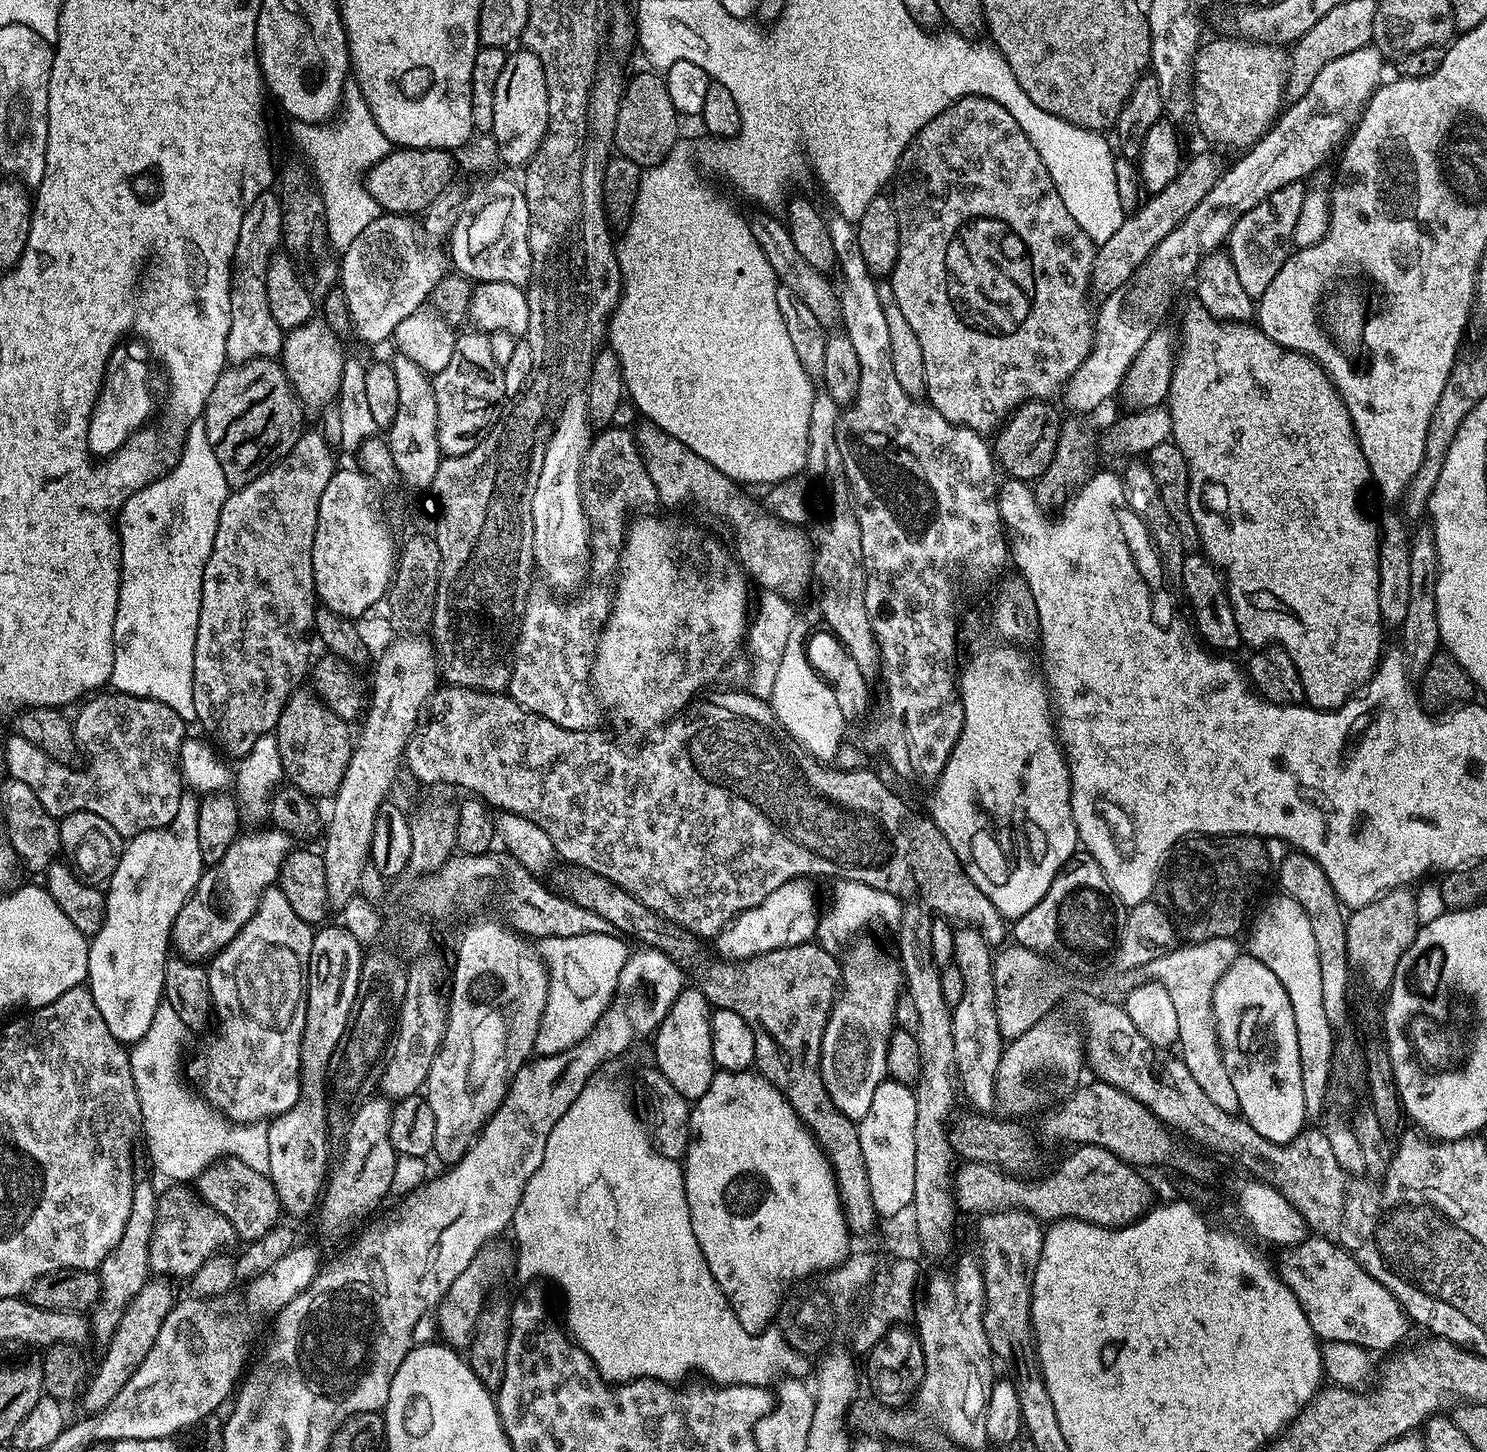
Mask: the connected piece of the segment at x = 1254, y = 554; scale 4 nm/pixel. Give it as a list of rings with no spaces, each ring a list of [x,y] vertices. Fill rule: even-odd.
[[[1194,306],[1184,312],[1184,325],[1180,328],[1180,340],[1178,336],[1178,351],[1174,356],[1166,407],[1172,418],[1171,443],[1182,450],[1188,462],[1190,518],[1194,518],[1194,526],[1198,526],[1203,555],[1222,570],[1241,641],[1245,645],[1253,644],[1251,647],[1256,650],[1265,646],[1284,648],[1298,670],[1298,678],[1304,687],[1304,700],[1317,710],[1342,707],[1368,683],[1375,672],[1385,647],[1386,628],[1381,621],[1378,606],[1378,558],[1382,532],[1377,521],[1375,524],[1364,513],[1364,491],[1370,488],[1372,475],[1366,454],[1362,454],[1362,446],[1356,437],[1350,414],[1333,386],[1332,379],[1325,374],[1324,367],[1318,361],[1305,352],[1283,348],[1278,342],[1274,342],[1274,338],[1266,338],[1259,326],[1248,322],[1218,320],[1205,308]]]

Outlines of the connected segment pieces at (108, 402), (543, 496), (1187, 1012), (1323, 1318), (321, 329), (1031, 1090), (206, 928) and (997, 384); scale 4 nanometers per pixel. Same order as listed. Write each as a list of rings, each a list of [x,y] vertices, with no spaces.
[[[121,342],[108,355],[108,365],[104,367],[104,383],[100,385],[100,397],[92,408],[92,416],[88,419],[88,451],[93,457],[107,458],[116,453],[125,442],[141,428],[149,423],[152,416],[152,384],[148,381],[149,353],[143,343]]]
[[[583,393],[567,398],[556,430],[545,443],[542,471],[534,490],[531,514],[534,518],[532,555],[535,567],[540,567],[549,589],[566,592],[583,585],[587,577],[590,525],[587,521],[586,504],[582,502],[582,478],[584,459],[594,434],[590,429],[588,407]]]
[[[1231,936],[1226,938],[1210,938],[1203,942],[1188,942],[1177,946],[1162,958],[1146,965],[1146,972],[1151,979],[1158,981],[1170,994],[1174,1002],[1174,1010],[1178,1010],[1178,1018],[1182,1021],[1182,1044],[1185,1044],[1183,1059],[1190,1074],[1194,1074],[1194,1082],[1206,1090],[1206,1098],[1218,1106],[1218,1110],[1239,1113],[1238,1094],[1234,1091],[1234,1082],[1230,1082],[1230,1074],[1224,1065],[1224,1051],[1219,1043],[1214,1042],[1216,1023],[1212,1013],[1214,986],[1218,986],[1218,978],[1226,974],[1229,966],[1238,955],[1237,941]]]
[[[1317,1234],[1309,1235],[1301,1244],[1293,1244],[1280,1256],[1280,1276],[1284,1279],[1284,1284],[1290,1291],[1296,1295],[1296,1300],[1300,1303],[1299,1311],[1310,1322],[1310,1326],[1314,1330],[1314,1334],[1321,1340],[1333,1340],[1334,1342],[1346,1342],[1357,1344],[1358,1347],[1362,1347],[1368,1350],[1372,1354],[1378,1354],[1378,1352],[1391,1353],[1393,1350],[1399,1349],[1401,1345],[1405,1343],[1404,1339],[1408,1336],[1408,1326],[1410,1327],[1410,1319],[1405,1312],[1403,1306],[1396,1300],[1394,1294],[1388,1289],[1383,1282],[1375,1275],[1368,1273],[1362,1265],[1357,1262],[1351,1252],[1340,1247],[1334,1241],[1327,1240],[1326,1237]]]
[[[322,318],[307,320],[302,326],[291,329],[285,335],[284,347],[280,349],[279,361],[284,365],[296,397],[305,409],[320,408],[337,399],[346,353],[340,345],[341,337]]]
[[[1049,1014],[1043,1016],[1034,1026],[1030,1026],[1030,1030],[1026,1030],[1026,1034],[1022,1034],[1018,1039],[1011,1041],[1005,1047],[1003,1054],[1000,1055],[998,1062],[998,1074],[996,1075],[996,1104],[998,1108],[1008,1115],[1008,1118],[1016,1118],[1012,1116],[1024,1116],[1027,1112],[1035,1110],[1040,1102],[1040,1092],[1036,1087],[1039,1086],[1040,1080],[1035,1076],[1035,1072],[1076,1072],[1080,1067],[1086,1064],[1086,1044],[1078,1036],[1076,1029],[1063,1020],[1057,1014]]]
[[[260,826],[257,832],[241,831],[240,835],[222,854],[222,858],[211,866],[205,867],[200,875],[198,886],[190,894],[190,898],[178,910],[178,918],[172,921],[170,944],[177,957],[193,962],[208,962],[243,930],[256,912],[264,891],[273,887],[280,879],[280,871],[284,859],[293,851],[294,840],[287,833],[273,826]]]
[[[964,96],[951,104],[942,114],[938,114],[938,117],[931,119],[926,126],[922,126],[922,130],[918,130],[918,134],[908,143],[902,154],[894,177],[895,184],[894,203],[898,214],[898,242],[900,245],[898,246],[898,258],[894,262],[894,270],[890,273],[890,283],[894,290],[894,298],[898,298],[898,306],[902,309],[906,322],[910,322],[910,327],[914,329],[914,335],[917,336],[918,342],[922,346],[922,362],[926,362],[924,392],[926,393],[927,403],[936,408],[938,414],[942,414],[942,418],[946,418],[951,424],[961,424],[963,428],[973,428],[975,432],[981,434],[988,434],[988,431],[991,433],[993,430],[999,429],[1005,417],[1019,408],[1025,400],[1048,398],[1051,397],[1051,392],[1059,393],[1066,381],[1074,374],[1074,370],[1078,370],[1078,366],[1082,366],[1084,359],[1091,354],[1094,343],[1094,308],[1093,305],[1092,308],[1088,305],[1088,296],[1090,297],[1092,263],[1096,257],[1097,245],[1084,233],[1082,226],[1078,226],[1078,222],[1074,218],[1070,218],[1070,210],[1066,210],[1066,202],[1062,202],[1062,198],[1054,186],[1054,178],[1050,178],[1050,170],[1046,170],[1046,162],[1042,162],[1038,150],[1034,150],[1030,138],[1026,138],[1026,134],[1022,134],[1022,126],[1018,125],[1018,122],[1011,117],[1010,112],[1004,106],[986,96]]]

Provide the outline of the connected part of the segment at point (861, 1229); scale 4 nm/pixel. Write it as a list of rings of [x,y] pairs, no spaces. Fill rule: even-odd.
[[[809,942],[806,944],[799,944],[798,946],[786,946],[785,948],[779,948],[778,950],[770,950],[766,954],[758,954],[757,956],[755,956],[754,958],[750,958],[749,960],[717,959],[715,961],[716,964],[710,965],[709,968],[706,969],[704,972],[704,984],[702,983],[702,991],[704,993],[704,997],[708,999],[709,1005],[711,1005],[713,1009],[725,1008],[726,1010],[734,1010],[734,1014],[739,1014],[739,1016],[742,1017],[742,1022],[746,1022],[746,1026],[750,1026],[750,1030],[754,1034],[754,1054],[756,1055],[755,1067],[758,1069],[761,1076],[765,1076],[765,1078],[768,1079],[768,1081],[771,1082],[771,1084],[773,1084],[780,1091],[780,1093],[785,1096],[785,1098],[787,1098],[787,1100],[790,1102],[790,1106],[797,1112],[797,1114],[799,1114],[801,1122],[803,1122],[803,1124],[808,1127],[808,1131],[811,1132],[813,1136],[815,1136],[816,1143],[820,1145],[820,1149],[822,1149],[825,1156],[827,1156],[828,1162],[832,1165],[832,1170],[836,1174],[836,1189],[838,1189],[838,1191],[840,1192],[840,1202],[844,1210],[844,1223],[847,1224],[849,1233],[851,1233],[853,1237],[856,1237],[864,1236],[867,1234],[867,1232],[874,1231],[875,1233],[878,1228],[878,1213],[876,1211],[876,1207],[874,1206],[874,1202],[872,1201],[872,1195],[870,1194],[870,1180],[868,1178],[868,1171],[866,1170],[866,1164],[868,1161],[862,1154],[862,1142],[860,1141],[860,1133],[856,1130],[848,1132],[848,1128],[850,1128],[850,1122],[846,1118],[846,1114],[842,1114],[842,1110],[838,1110],[838,1106],[834,1106],[834,1102],[832,1100],[827,1098],[819,1098],[820,1100],[816,1100],[816,1092],[818,1096],[818,1061],[820,1059],[820,1043],[822,1042],[822,1034],[826,1030],[826,1022],[828,1021],[828,1016],[832,1012],[832,1005],[838,996],[838,985],[841,983],[842,980],[842,964],[839,964],[839,962],[836,961],[835,958],[832,956],[835,955],[833,955],[833,953],[829,951],[829,949],[825,948],[823,944],[819,942]]]

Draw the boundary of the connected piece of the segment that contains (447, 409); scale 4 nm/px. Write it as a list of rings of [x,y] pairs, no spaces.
[[[461,331],[457,335],[456,352],[446,368],[436,374],[432,381],[437,406],[438,442],[444,456],[470,454],[470,450],[478,446],[478,442],[496,421],[498,405],[506,396],[502,364],[499,359],[496,361],[492,353],[492,344],[487,340],[489,337],[483,331],[471,331]]]

